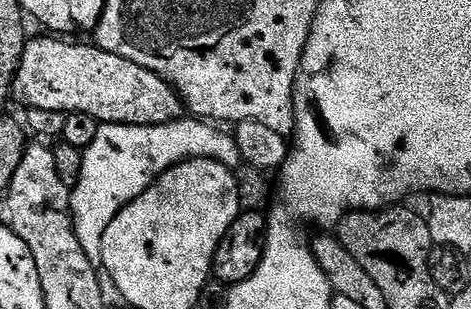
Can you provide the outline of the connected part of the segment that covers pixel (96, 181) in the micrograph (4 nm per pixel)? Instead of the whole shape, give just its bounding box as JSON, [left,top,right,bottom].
[70,115,243,267]

